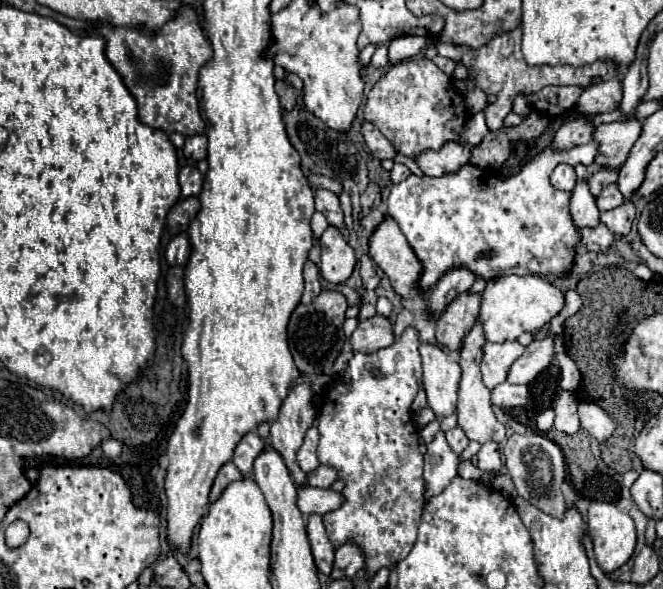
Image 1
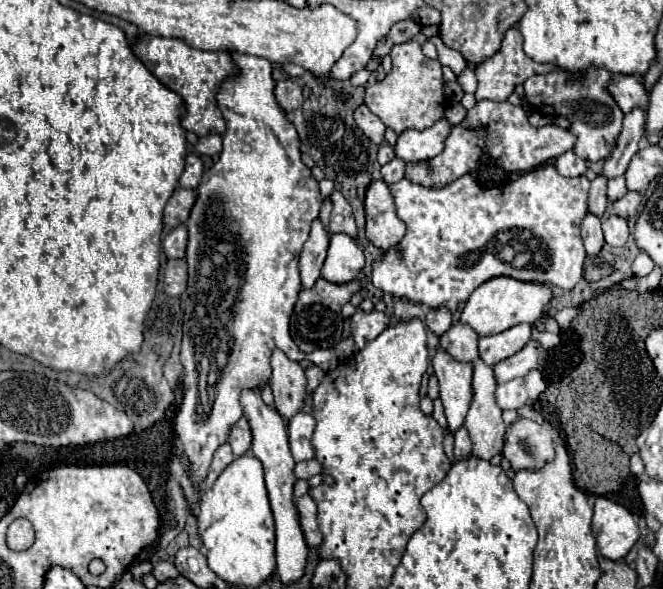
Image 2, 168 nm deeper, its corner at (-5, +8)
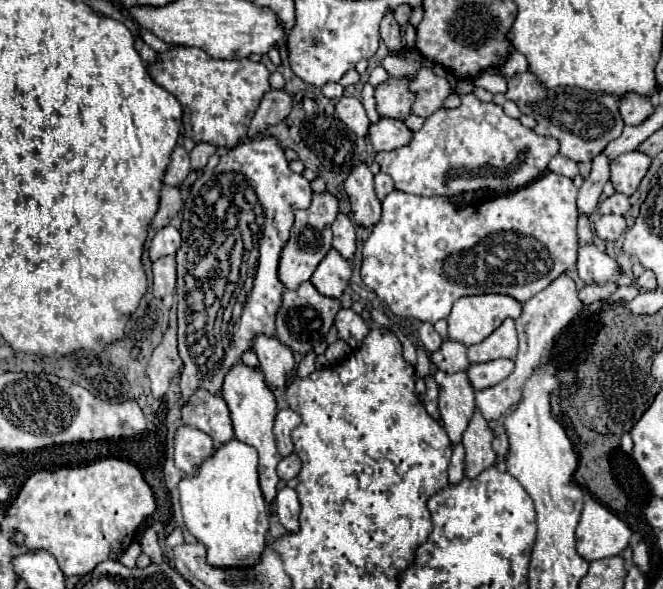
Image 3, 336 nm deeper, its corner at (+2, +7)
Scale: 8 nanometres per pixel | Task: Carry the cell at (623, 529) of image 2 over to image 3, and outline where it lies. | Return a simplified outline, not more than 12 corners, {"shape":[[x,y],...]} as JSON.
{"shape":[[588,498],[576,528],[578,554],[618,556],[630,528]]}

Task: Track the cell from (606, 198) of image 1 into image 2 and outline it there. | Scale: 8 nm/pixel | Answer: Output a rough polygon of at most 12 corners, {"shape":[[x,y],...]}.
{"shape":[[609,179],[607,197],[621,199],[627,193],[625,179]]}

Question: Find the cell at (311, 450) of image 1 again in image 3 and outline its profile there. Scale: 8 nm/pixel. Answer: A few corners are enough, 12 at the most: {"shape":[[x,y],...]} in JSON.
{"shape":[[286,408],[276,414],[274,434],[278,452],[294,452],[292,430],[300,416]]}

